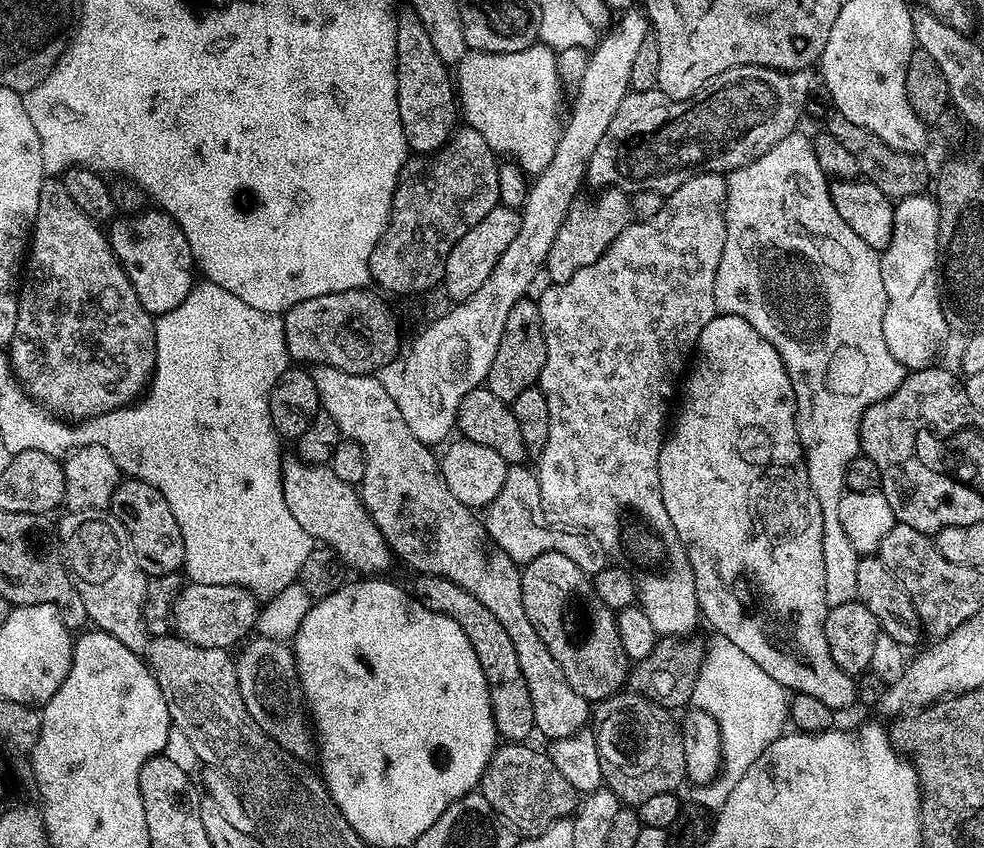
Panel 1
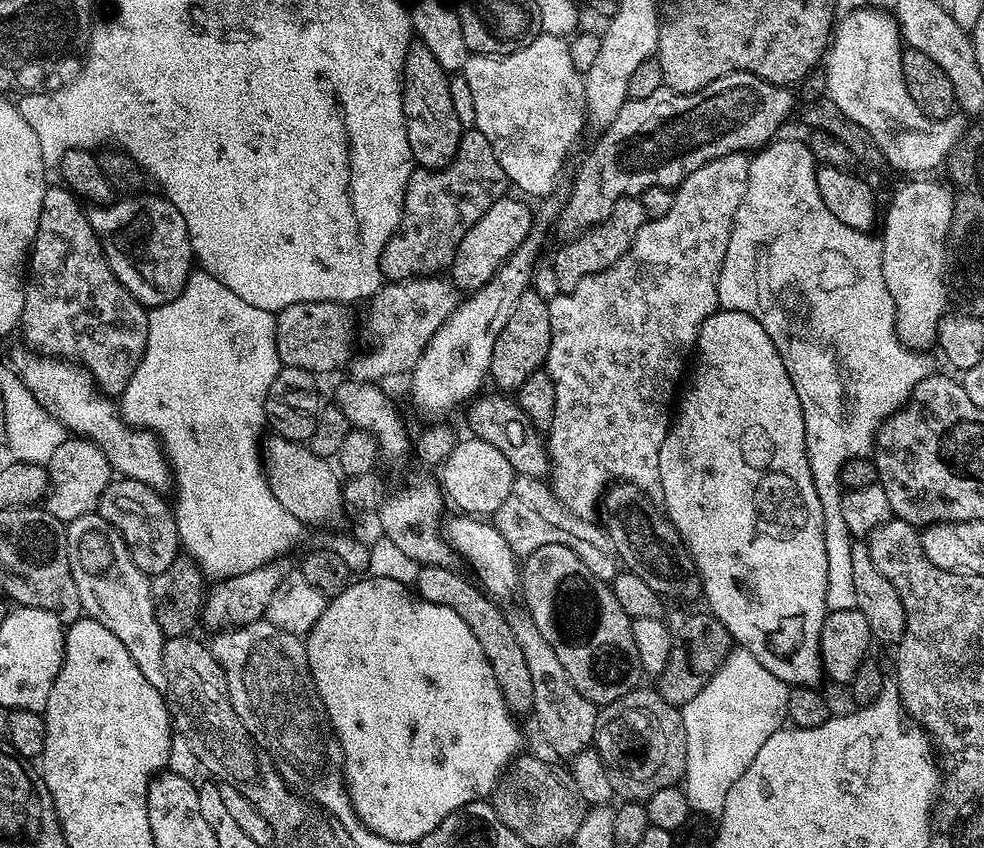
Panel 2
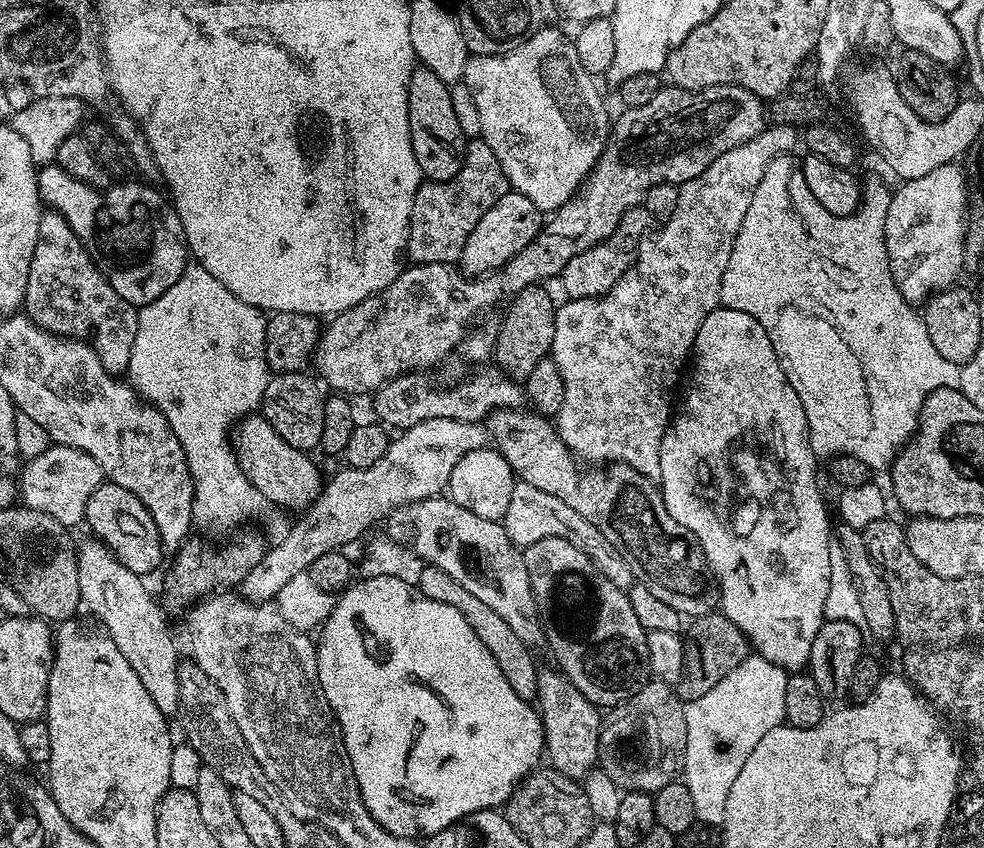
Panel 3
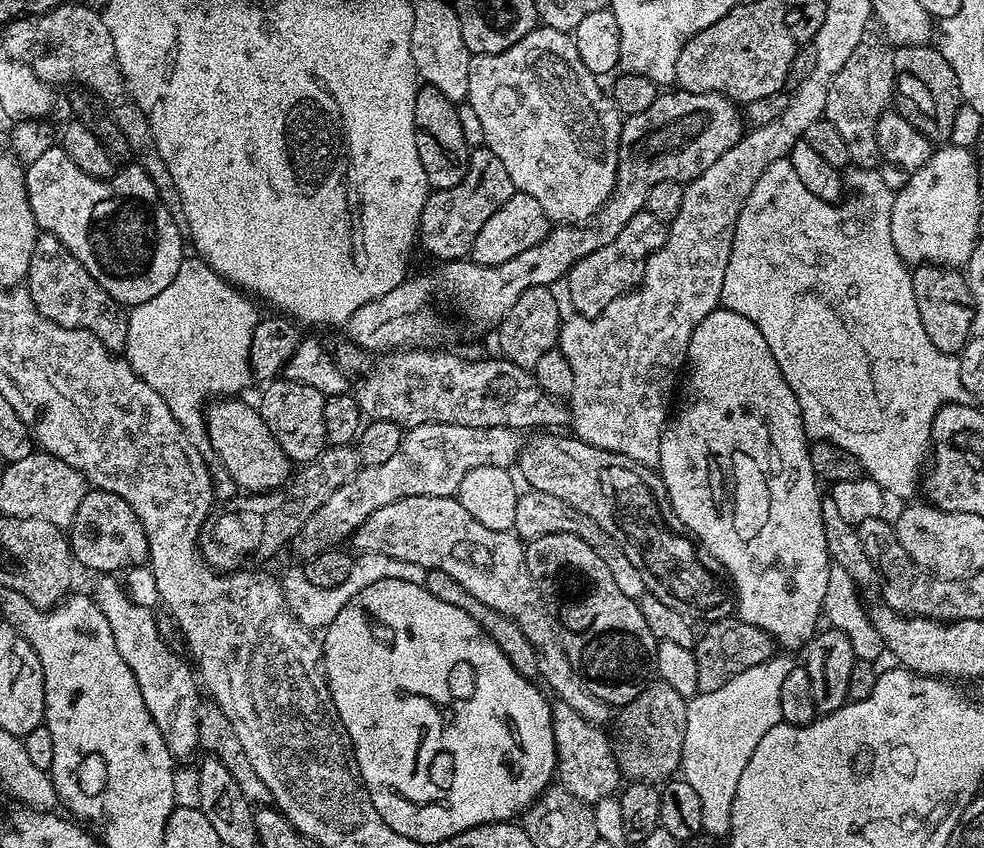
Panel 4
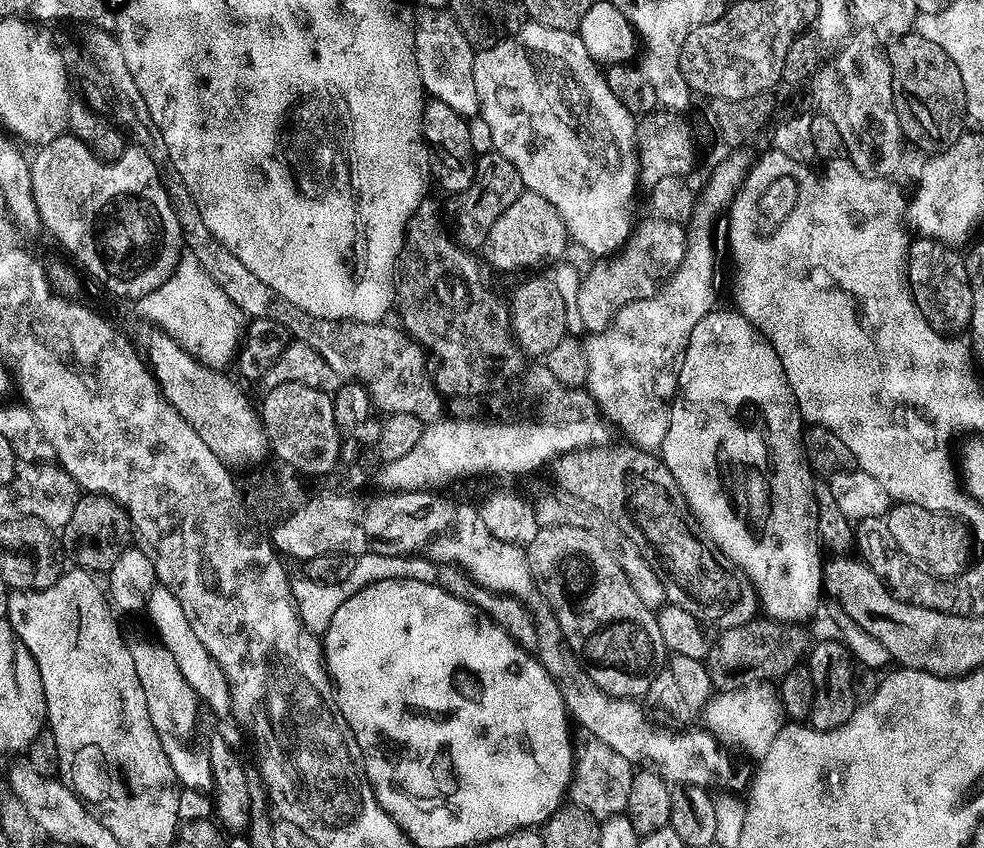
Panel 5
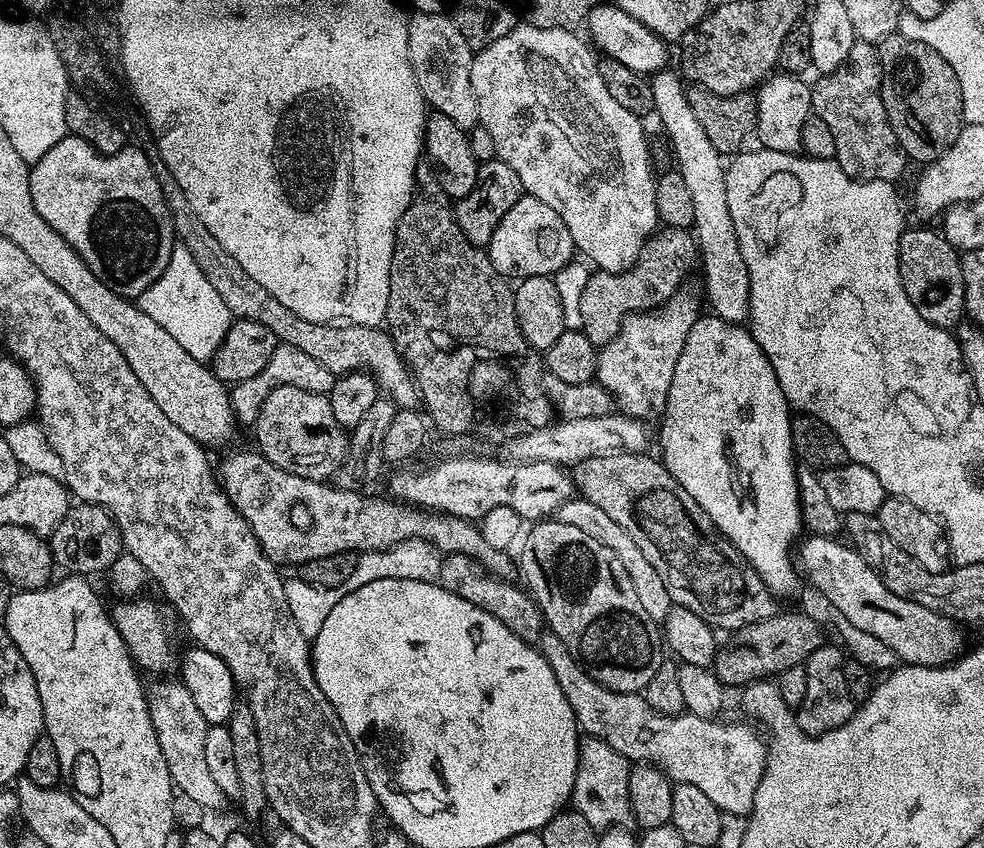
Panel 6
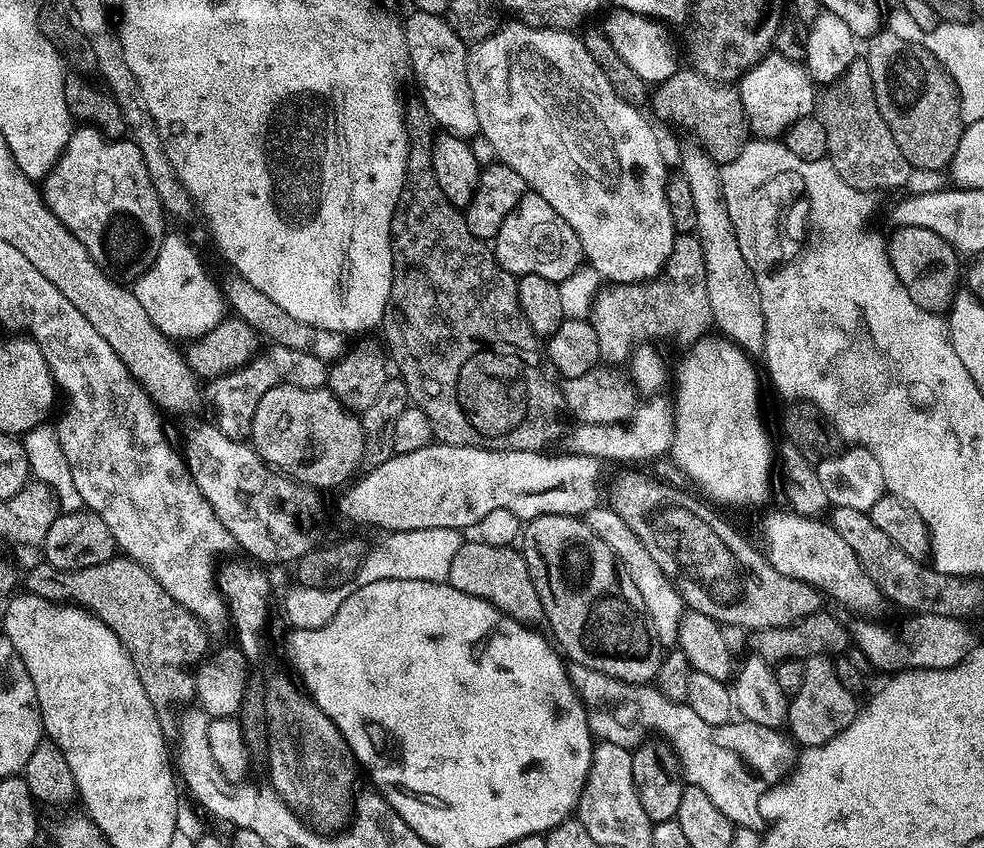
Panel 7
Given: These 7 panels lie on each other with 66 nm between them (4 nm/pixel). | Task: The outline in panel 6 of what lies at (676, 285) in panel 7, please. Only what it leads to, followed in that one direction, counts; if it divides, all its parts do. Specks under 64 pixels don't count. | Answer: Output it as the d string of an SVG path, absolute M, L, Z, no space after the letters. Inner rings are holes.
M661 227L659 231L644 241L644 247L636 258L636 263L623 272L593 271L582 291L579 309L579 323L582 331L597 346L608 344L618 334L620 324L633 312L647 312L657 309L668 299L668 283L683 268L688 268L698 260L698 244L693 233L686 228Z

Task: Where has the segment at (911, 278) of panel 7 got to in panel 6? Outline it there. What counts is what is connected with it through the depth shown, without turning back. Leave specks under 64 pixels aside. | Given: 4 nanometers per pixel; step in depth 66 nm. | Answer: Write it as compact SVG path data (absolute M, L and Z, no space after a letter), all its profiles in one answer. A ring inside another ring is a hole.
M909 227L900 239L900 273L910 302L936 328L955 329L965 319L961 253L939 231Z

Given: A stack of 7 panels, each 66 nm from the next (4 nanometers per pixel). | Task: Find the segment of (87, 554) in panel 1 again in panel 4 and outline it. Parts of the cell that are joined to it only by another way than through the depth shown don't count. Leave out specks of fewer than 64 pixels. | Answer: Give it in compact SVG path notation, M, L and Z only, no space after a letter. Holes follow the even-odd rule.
M100 574L95 580L96 585L90 589L90 595L102 614L106 614L106 622L110 622L114 646L118 646L118 654L122 654L122 662L130 666L134 682L138 682L138 690L142 690L142 702L146 702L146 710L150 710L150 718L164 736L172 757L180 762L187 761L184 759L192 751L197 751L200 742L200 716L196 712L200 700L196 697L198 680L193 669L189 665L188 669L180 661L179 654L172 652L171 646L164 641L151 610L131 600L115 575Z

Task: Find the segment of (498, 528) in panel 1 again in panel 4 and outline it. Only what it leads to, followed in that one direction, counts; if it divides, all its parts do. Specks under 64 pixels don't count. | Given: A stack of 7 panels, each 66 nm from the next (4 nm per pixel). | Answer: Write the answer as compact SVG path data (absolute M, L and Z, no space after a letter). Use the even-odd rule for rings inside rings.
M531 490L521 491L515 507L513 529L516 535L525 542L534 538L542 538L546 534L574 534L578 538L582 538L586 542L586 546L590 546L590 550L594 550L594 554L598 554L598 558L602 558L602 562L606 562L610 574L614 574L614 582L618 582L618 590L622 590L622 594L626 594L626 598L639 602L646 594L642 574L638 574L634 562L630 562L630 558L626 558L622 546L618 546L618 542L614 542L614 538L610 538L610 534L606 534L606 530L602 530L602 526L598 526L598 522L594 522L594 518L586 518L586 514L582 514L578 510L574 510L574 506L562 502L562 498L554 498L554 494L542 494Z

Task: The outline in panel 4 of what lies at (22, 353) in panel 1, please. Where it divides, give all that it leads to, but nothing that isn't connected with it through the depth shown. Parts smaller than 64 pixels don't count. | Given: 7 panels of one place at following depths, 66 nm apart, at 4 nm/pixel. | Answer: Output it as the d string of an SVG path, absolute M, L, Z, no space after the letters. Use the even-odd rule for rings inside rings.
M41 231L36 238L34 254L30 254L26 287L34 306L44 319L63 328L90 330L109 350L123 349L128 333L128 318L125 309L70 254L53 232Z

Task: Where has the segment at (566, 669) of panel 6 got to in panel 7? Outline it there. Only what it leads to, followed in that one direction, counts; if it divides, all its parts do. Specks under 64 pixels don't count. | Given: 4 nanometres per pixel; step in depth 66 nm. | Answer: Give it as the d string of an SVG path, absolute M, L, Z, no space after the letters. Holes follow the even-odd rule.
M569 663L567 669L570 682L586 710L588 728L597 741L614 742L614 746L634 750L655 734L663 738L680 759L685 781L704 791L710 797L710 802L714 802L714 806L718 806L718 810L722 810L722 814L726 814L726 818L730 818L730 822L736 828L759 829L765 823L764 816L760 812L760 799L768 793L769 788L773 788L785 777L794 756L793 745L783 731L758 726L743 718L733 719L727 724L702 722L702 718L698 718L698 714L694 714L694 710L690 710L686 702L669 698L660 691L659 687L651 683L627 684L581 664Z

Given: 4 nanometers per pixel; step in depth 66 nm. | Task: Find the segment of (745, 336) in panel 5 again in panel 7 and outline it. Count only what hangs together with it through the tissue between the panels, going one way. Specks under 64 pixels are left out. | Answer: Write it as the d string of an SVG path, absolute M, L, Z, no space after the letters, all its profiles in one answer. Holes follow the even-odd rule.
M709 334L700 340L695 340L687 349L688 352L680 360L680 365L674 368L674 380L676 376L676 400L673 407L673 442L670 449L670 457L709 496L709 501L717 500L728 508L756 508L768 500L768 487L772 484L772 468L774 472L774 444L768 437L768 428L764 425L764 416L760 413L760 376L752 365L753 357L739 348L734 341L729 340L723 334Z

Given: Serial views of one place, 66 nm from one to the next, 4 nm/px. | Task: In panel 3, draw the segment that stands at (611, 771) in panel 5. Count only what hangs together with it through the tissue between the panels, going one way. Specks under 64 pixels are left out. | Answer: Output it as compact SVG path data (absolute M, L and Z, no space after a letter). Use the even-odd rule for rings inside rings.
M541 667L537 671L538 690L534 701L544 727L546 760L556 772L580 782L597 767L600 758L602 712L564 677L563 672L552 668Z

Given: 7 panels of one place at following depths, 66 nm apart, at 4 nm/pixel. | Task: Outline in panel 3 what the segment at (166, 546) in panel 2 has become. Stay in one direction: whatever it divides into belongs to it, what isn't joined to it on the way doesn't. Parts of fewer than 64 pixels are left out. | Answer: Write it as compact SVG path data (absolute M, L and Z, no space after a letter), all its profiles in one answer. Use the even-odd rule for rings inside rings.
M100 484L98 490L90 494L90 502L86 502L84 524L92 527L91 535L106 545L126 570L134 570L134 574L151 577L151 572L164 560L166 549L160 540L158 526L154 526L154 518L150 518L150 510L122 486Z

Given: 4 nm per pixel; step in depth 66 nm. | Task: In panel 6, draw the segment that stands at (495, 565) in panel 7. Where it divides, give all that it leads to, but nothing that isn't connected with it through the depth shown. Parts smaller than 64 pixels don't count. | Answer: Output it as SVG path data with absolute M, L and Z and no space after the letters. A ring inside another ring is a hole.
M448 554L440 561L440 579L438 583L442 587L462 598L466 598L470 602L474 602L474 606L494 614L494 618L498 618L503 624L510 626L510 630L514 630L514 634L518 634L518 638L522 638L530 645L535 645L546 628L540 605L519 583L516 585L507 584L508 582L507 579L485 574L481 565L477 564L475 560L469 560L467 556L462 554Z

